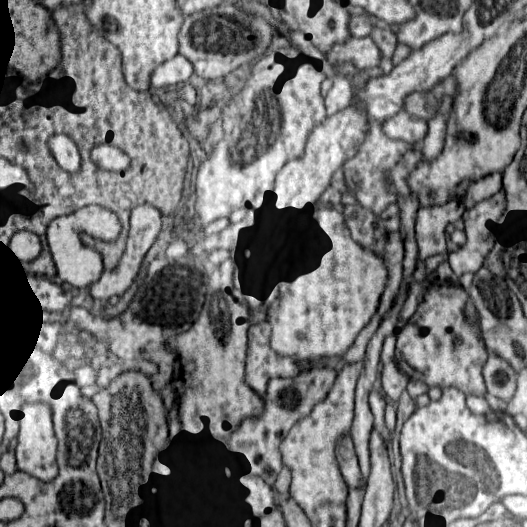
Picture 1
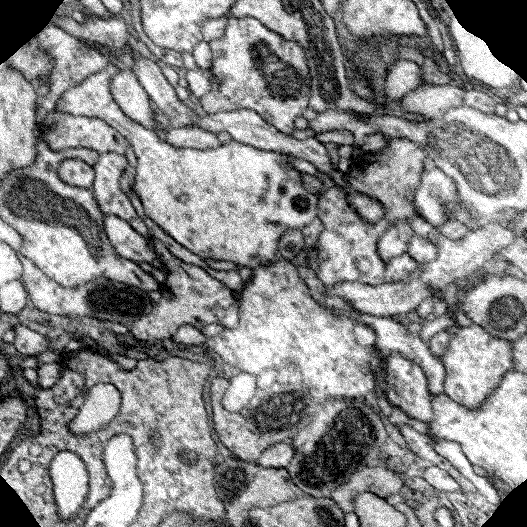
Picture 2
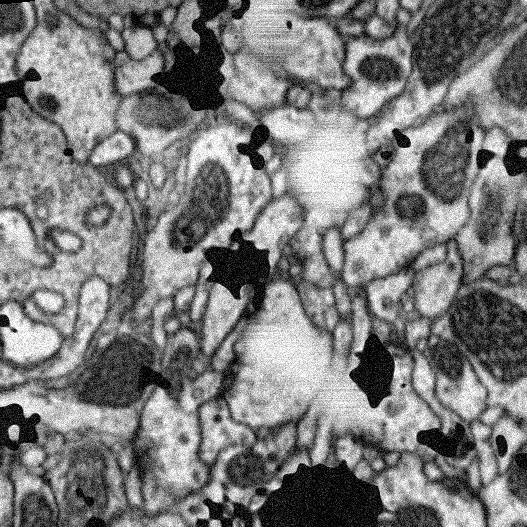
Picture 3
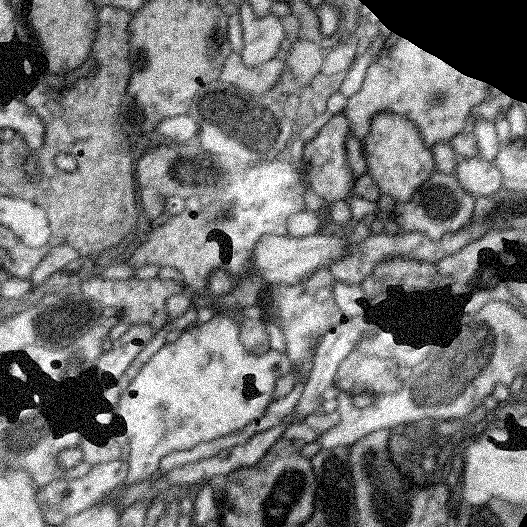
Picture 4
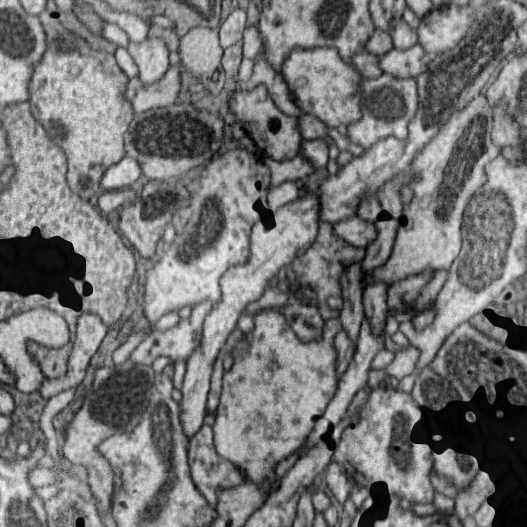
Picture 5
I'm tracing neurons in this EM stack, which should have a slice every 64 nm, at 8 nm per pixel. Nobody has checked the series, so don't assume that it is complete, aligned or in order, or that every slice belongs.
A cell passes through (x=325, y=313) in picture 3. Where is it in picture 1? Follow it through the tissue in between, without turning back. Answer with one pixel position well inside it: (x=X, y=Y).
(x=367, y=230)

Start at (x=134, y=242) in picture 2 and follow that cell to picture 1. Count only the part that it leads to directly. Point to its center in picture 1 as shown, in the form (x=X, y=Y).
(x=297, y=185)

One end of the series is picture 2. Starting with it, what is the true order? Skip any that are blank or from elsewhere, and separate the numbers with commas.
2, 4, 5, 1, 3

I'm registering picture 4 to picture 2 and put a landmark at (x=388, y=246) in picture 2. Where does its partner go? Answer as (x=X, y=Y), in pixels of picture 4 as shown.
(x=349, y=302)

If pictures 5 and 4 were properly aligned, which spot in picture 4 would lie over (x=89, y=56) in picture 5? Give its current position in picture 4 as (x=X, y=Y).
(x=203, y=8)

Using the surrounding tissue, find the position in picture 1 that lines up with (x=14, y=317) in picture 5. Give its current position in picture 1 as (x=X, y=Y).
(x=71, y=215)

